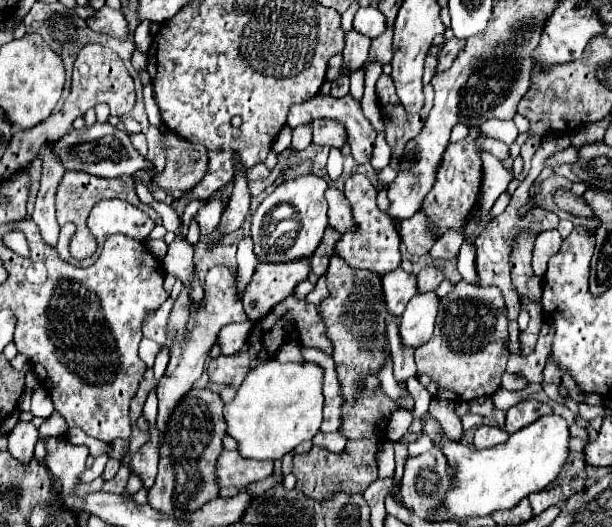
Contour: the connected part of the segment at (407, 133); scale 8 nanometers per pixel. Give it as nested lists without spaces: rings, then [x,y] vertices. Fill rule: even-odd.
[[[380,75],[378,83],[376,83],[376,97],[378,97],[380,111],[382,111],[384,127],[386,127],[384,129],[386,141],[390,145],[392,153],[394,153],[394,161],[392,163],[396,163],[396,153],[398,153],[398,157],[402,155],[404,145],[420,133],[420,129],[422,129],[422,125],[424,125],[424,121],[428,117],[428,111],[432,107],[432,99],[434,99],[432,85],[428,85],[424,107],[418,113],[414,113],[414,115],[406,113],[406,109],[398,101],[390,75]]]

